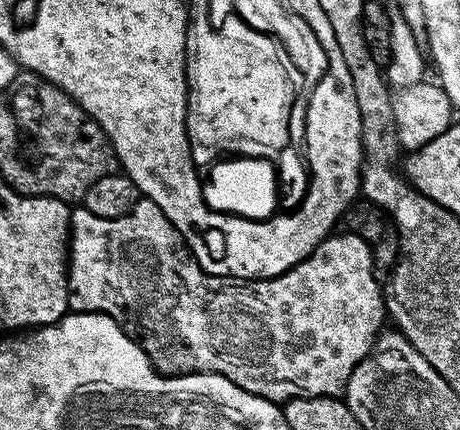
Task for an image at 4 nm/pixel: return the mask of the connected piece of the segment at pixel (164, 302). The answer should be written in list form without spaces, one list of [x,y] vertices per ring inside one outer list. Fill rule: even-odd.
[[[145,197],[139,198],[138,204],[134,206],[132,210],[127,213],[127,215],[124,217],[116,217],[115,219],[96,217],[96,213],[88,213],[88,209],[86,207],[78,205],[75,206],[70,213],[70,242],[68,244],[68,282],[70,285],[70,292],[68,293],[68,301],[66,302],[66,306],[71,312],[74,313],[89,313],[92,315],[107,315],[108,317],[112,317],[112,321],[116,321],[118,323],[119,327],[122,329],[122,332],[124,332],[125,335],[128,336],[128,338],[130,338],[130,340],[132,340],[132,342],[137,345],[140,350],[147,355],[147,357],[149,357],[150,364],[154,366],[154,369],[156,371],[161,371],[164,375],[189,375],[191,373],[209,373],[212,375],[219,375],[228,381],[232,381],[240,389],[244,389],[253,395],[264,397],[268,402],[277,403],[279,405],[285,405],[292,399],[307,399],[308,397],[338,397],[345,392],[346,382],[348,381],[348,377],[352,373],[354,366],[356,366],[364,356],[371,354],[374,341],[378,338],[380,332],[383,330],[384,324],[388,319],[383,288],[380,286],[380,283],[378,287],[377,281],[374,280],[374,278],[376,278],[376,272],[374,270],[374,257],[372,254],[371,244],[360,235],[352,235],[349,233],[341,233],[342,235],[338,234],[339,233],[334,233],[323,239],[322,244],[320,244],[320,246],[317,247],[317,249],[315,249],[307,259],[300,261],[292,269],[288,269],[284,273],[280,273],[271,279],[254,279],[251,275],[236,275],[231,274],[230,272],[210,271],[209,268],[206,268],[205,264],[202,264],[202,261],[198,259],[198,255],[196,253],[192,253],[190,248],[187,247],[185,240],[182,239],[181,233],[179,233],[179,231],[171,225],[171,221],[164,215],[160,207],[153,203],[151,199]]]

